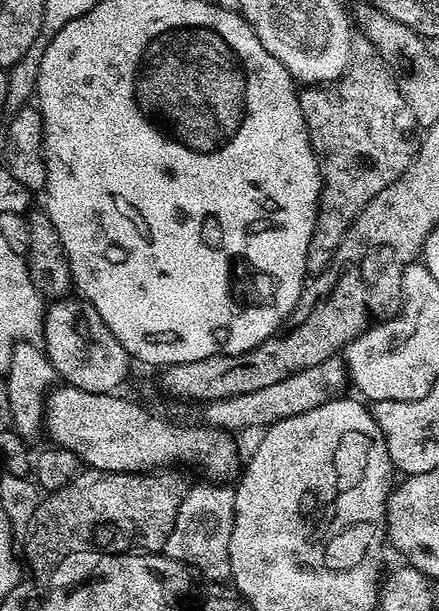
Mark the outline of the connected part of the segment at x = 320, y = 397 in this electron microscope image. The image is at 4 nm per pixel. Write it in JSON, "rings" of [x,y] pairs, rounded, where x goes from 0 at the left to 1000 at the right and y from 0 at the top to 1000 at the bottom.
{"rings":[[[756,583],[727,599],[708,599],[645,619],[645,625],[626,625],[601,638],[572,638],[572,645],[540,645],[535,651],[478,655],[465,663],[465,692],[481,700],[510,700],[524,710],[542,710],[556,700],[601,704],[629,687],[663,684],[672,678],[699,678],[699,671],[718,671],[729,661],[774,650],[788,628],[790,604],[784,588]]]}

